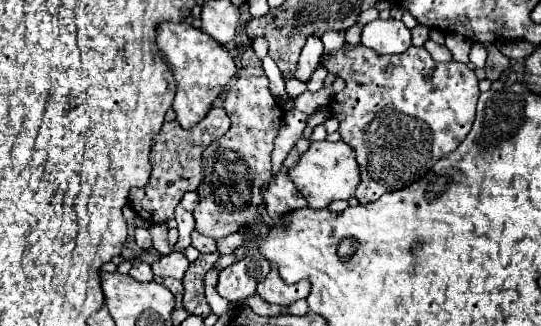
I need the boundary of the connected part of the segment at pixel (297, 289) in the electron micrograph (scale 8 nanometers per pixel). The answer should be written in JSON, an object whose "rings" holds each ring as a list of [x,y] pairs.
{"rings":[[[271,266],[271,272],[267,274],[267,278],[257,284],[257,294],[263,300],[279,306],[289,306],[299,298],[307,298],[309,290],[311,290],[309,280],[299,280],[297,284],[285,284],[275,266]]]}

